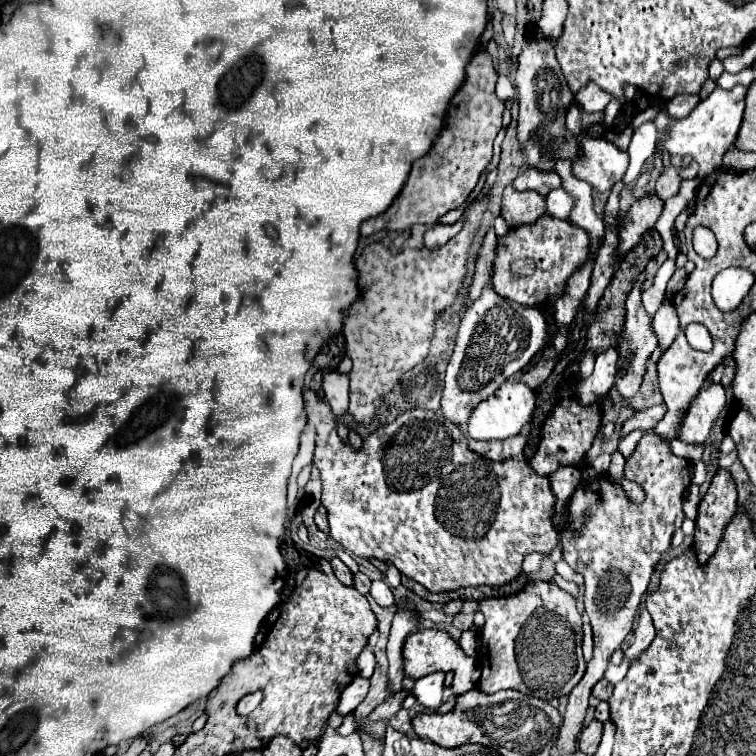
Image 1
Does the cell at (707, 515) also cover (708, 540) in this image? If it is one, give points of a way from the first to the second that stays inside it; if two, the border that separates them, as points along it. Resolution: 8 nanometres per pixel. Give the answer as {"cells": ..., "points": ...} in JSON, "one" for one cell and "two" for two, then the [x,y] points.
{"cells":"one","points":[[711,538]]}

